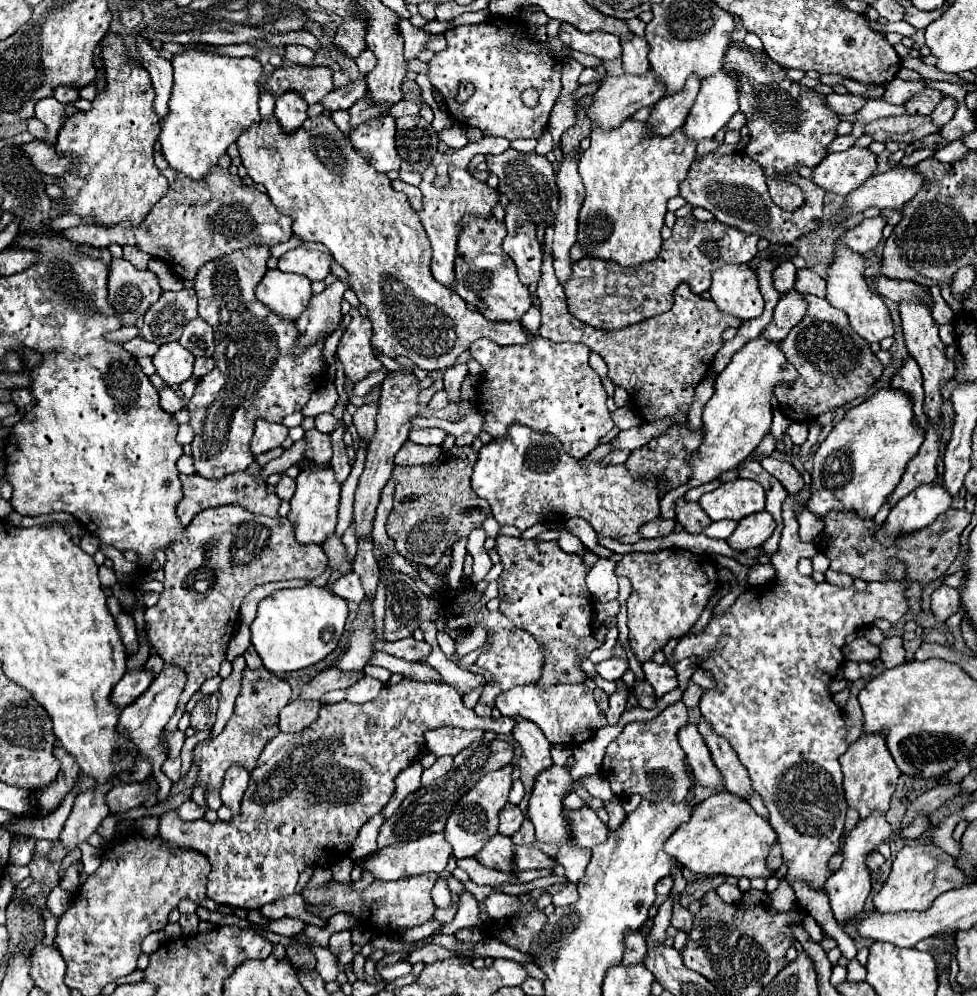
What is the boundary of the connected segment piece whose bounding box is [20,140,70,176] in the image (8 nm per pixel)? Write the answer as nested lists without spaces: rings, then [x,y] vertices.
[[[34,140],[30,144],[22,144],[20,150],[26,154],[26,158],[30,160],[30,164],[42,172],[42,174],[52,174],[58,176],[62,172],[66,172],[70,168],[68,164],[68,156],[60,156],[56,154],[54,148],[48,148],[44,142]]]

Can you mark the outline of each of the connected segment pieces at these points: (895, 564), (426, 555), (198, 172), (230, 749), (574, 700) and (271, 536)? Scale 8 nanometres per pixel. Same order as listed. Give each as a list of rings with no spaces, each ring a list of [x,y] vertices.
[[[800,490],[796,494],[790,494],[786,504],[784,504],[784,530],[782,530],[782,540],[780,540],[780,550],[776,554],[770,556],[770,562],[774,564],[776,568],[776,580],[764,584],[764,586],[750,586],[744,594],[740,594],[736,598],[736,602],[724,610],[724,614],[720,616],[712,616],[710,622],[704,626],[702,632],[688,632],[684,634],[680,640],[678,640],[678,646],[674,648],[674,652],[682,658],[692,658],[696,662],[698,668],[706,670],[706,672],[712,672],[714,680],[716,680],[716,690],[706,690],[700,698],[700,712],[702,716],[706,718],[706,722],[712,726],[712,730],[726,738],[730,742],[730,746],[734,748],[734,752],[738,754],[740,762],[746,766],[750,778],[752,778],[752,786],[754,790],[762,796],[762,802],[766,804],[768,812],[770,812],[770,824],[772,828],[776,830],[778,834],[778,844],[782,846],[782,854],[784,854],[784,860],[788,862],[788,874],[786,878],[788,880],[804,880],[808,882],[810,886],[814,888],[820,888],[824,886],[824,882],[828,880],[830,876],[830,870],[828,870],[828,860],[832,854],[836,854],[836,850],[840,848],[840,836],[842,836],[842,828],[844,828],[844,818],[846,818],[846,812],[848,812],[848,806],[846,806],[846,800],[844,800],[844,790],[842,790],[842,770],[840,770],[840,764],[838,764],[838,756],[846,752],[848,744],[844,742],[844,736],[846,736],[846,728],[844,728],[844,718],[842,718],[842,710],[832,702],[832,692],[828,688],[828,684],[836,678],[840,666],[844,664],[844,656],[842,656],[842,648],[844,648],[844,638],[852,632],[856,632],[858,628],[864,628],[876,620],[888,620],[890,624],[896,624],[902,616],[908,614],[910,610],[910,604],[908,604],[908,598],[906,598],[906,590],[908,590],[908,580],[906,580],[906,566],[902,560],[888,560],[888,566],[886,566],[886,576],[888,580],[884,582],[868,582],[866,590],[864,592],[856,592],[856,588],[852,586],[834,586],[834,584],[828,584],[828,582],[814,582],[814,578],[810,576],[802,576],[798,572],[798,558],[800,557],[813,557],[818,548],[814,543],[802,542],[799,534],[799,524],[796,522],[796,516],[794,516],[794,502],[800,498],[800,500],[808,500],[810,496],[810,490]]]
[[[454,446],[452,450],[442,452],[440,460],[434,460],[432,464],[394,468],[392,476],[398,480],[398,486],[394,492],[394,508],[386,522],[386,532],[396,542],[396,550],[402,556],[412,560],[414,564],[432,568],[434,564],[438,564],[440,556],[450,546],[450,536],[468,536],[476,524],[484,522],[484,518],[490,514],[490,506],[484,498],[476,496],[474,490],[470,488],[470,474],[472,474],[474,462],[476,462],[476,452],[472,450],[472,446],[466,446],[466,448]]]
[[[202,50],[174,56],[174,88],[170,114],[166,116],[158,142],[170,168],[192,180],[204,180],[228,146],[252,124],[260,124],[258,78],[262,66],[254,58],[226,58]]]
[[[246,668],[244,676],[242,676],[242,690],[236,698],[232,718],[228,720],[228,724],[216,738],[196,744],[196,748],[192,752],[194,764],[198,766],[198,778],[196,778],[194,786],[202,786],[204,792],[218,792],[222,788],[228,768],[240,766],[240,768],[252,772],[264,746],[280,732],[278,712],[282,706],[286,706],[290,702],[290,694],[292,694],[290,684],[286,680],[282,680],[280,676],[268,672],[266,668],[260,668],[260,670]]]
[[[538,684],[514,686],[496,698],[496,708],[502,716],[520,716],[534,722],[550,744],[578,744],[588,740],[598,728],[606,726],[606,718],[598,710],[592,690],[586,684],[554,684],[548,688],[540,688]]]
[[[226,504],[226,506],[216,506],[216,508],[208,508],[208,510],[200,512],[188,524],[184,540],[168,546],[166,558],[168,560],[164,566],[164,574],[166,574],[164,592],[160,594],[160,600],[156,606],[146,608],[146,622],[150,626],[148,638],[150,638],[150,644],[158,648],[158,654],[164,658],[164,662],[178,664],[188,672],[188,682],[186,682],[182,698],[177,704],[178,709],[160,736],[160,746],[168,754],[170,750],[168,750],[164,732],[174,732],[178,729],[179,720],[184,714],[184,706],[192,698],[192,694],[198,692],[198,688],[202,686],[204,680],[218,676],[220,664],[224,662],[228,642],[234,634],[234,632],[230,632],[230,628],[234,628],[238,622],[240,604],[244,602],[246,594],[254,586],[274,582],[274,580],[290,580],[290,578],[314,580],[328,566],[328,556],[324,554],[322,546],[298,544],[294,540],[294,526],[288,522],[288,518],[256,516],[238,504]]]

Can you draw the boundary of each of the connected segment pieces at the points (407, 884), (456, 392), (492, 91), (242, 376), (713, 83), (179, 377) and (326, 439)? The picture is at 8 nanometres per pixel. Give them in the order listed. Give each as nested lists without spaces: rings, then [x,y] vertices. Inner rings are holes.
[[[430,872],[430,874],[420,874],[420,876],[404,876],[400,880],[394,882],[386,882],[386,880],[374,880],[366,890],[354,890],[352,884],[342,884],[336,880],[330,880],[328,886],[332,888],[332,900],[328,904],[320,904],[320,908],[314,908],[312,904],[306,904],[310,914],[320,916],[322,920],[332,918],[338,912],[346,912],[350,916],[354,916],[356,920],[368,920],[376,932],[386,934],[392,930],[408,930],[414,926],[420,926],[428,920],[434,918],[436,912],[436,904],[432,902],[430,890],[434,886],[434,882],[438,880],[438,874]]]
[[[454,364],[444,372],[444,390],[448,394],[448,402],[450,404],[458,404],[460,402],[460,384],[464,380],[464,376],[468,374],[468,366],[466,364]]]
[[[492,18],[488,22],[470,26],[456,26],[448,30],[444,36],[448,38],[448,48],[444,52],[438,52],[436,58],[428,64],[428,76],[432,86],[442,92],[454,120],[466,126],[480,128],[484,136],[502,136],[508,140],[538,138],[546,128],[550,110],[562,90],[562,62],[552,56],[504,52],[504,42],[512,38],[522,38],[522,30],[514,28],[514,22],[506,18]],[[462,82],[472,82],[476,90],[468,102],[456,104],[458,86]],[[526,88],[540,90],[540,104],[536,108],[526,108],[522,104],[520,94]]]
[[[254,244],[252,248],[242,248],[240,252],[232,252],[220,260],[210,260],[196,274],[194,290],[198,296],[198,314],[214,328],[216,336],[216,350],[212,356],[216,368],[198,380],[196,392],[186,408],[190,410],[190,424],[196,432],[192,442],[192,456],[196,460],[194,466],[196,472],[208,480],[220,480],[238,470],[246,470],[254,462],[250,452],[254,420],[264,418],[268,422],[282,422],[288,414],[300,412],[310,394],[324,382],[324,364],[320,360],[322,342],[304,352],[294,348],[294,340],[298,336],[294,322],[272,314],[254,296],[256,284],[268,270],[266,262],[270,256],[272,252],[268,246]]]
[[[724,70],[702,82],[696,102],[682,126],[686,136],[696,144],[714,138],[728,120],[738,112],[738,80]]]
[[[168,342],[160,346],[152,362],[156,366],[156,374],[168,386],[178,386],[192,376],[194,356],[186,348],[182,348],[178,342]]]
[[[312,428],[304,434],[304,442],[308,446],[304,452],[304,458],[318,468],[330,468],[330,460],[332,460],[330,434],[322,434],[316,428]]]

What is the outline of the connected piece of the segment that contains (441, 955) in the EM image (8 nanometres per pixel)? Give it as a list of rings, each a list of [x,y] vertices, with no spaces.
[[[426,944],[424,947],[414,950],[414,952],[411,952],[410,956],[408,956],[408,961],[412,965],[420,961],[423,961],[426,964],[431,964],[438,960],[443,960],[444,958],[452,956],[457,955],[440,945]]]

